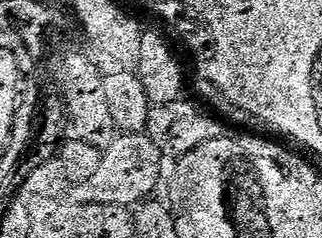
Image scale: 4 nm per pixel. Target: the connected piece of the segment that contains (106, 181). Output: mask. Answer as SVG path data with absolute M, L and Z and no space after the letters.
M121 133L101 152L99 169L91 177L78 182L75 189L76 202L94 203L95 205L115 205L129 207L136 205L146 197L152 196L161 179L160 149L144 133Z

